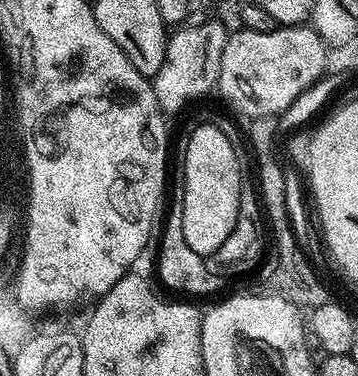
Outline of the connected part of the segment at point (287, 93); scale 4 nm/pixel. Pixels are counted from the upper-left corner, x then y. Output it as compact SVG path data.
M310 24L301 26L279 25L268 32L252 32L245 28L231 33L224 44L224 56L220 56L220 76L217 93L222 93L236 109L247 114L247 119L262 116L279 116L302 92L327 73L326 52L328 46Z

